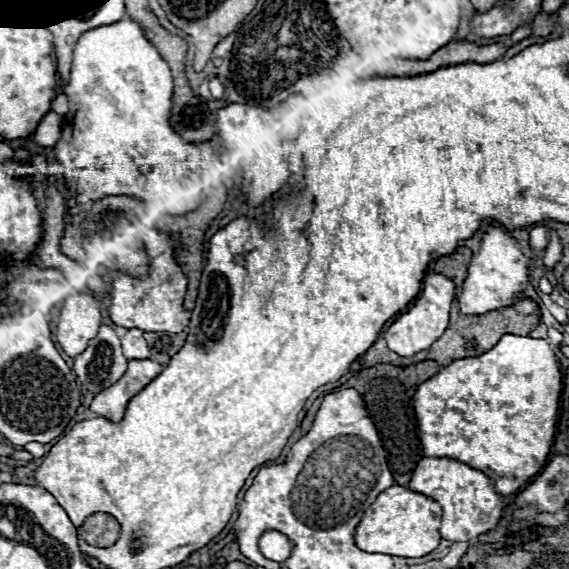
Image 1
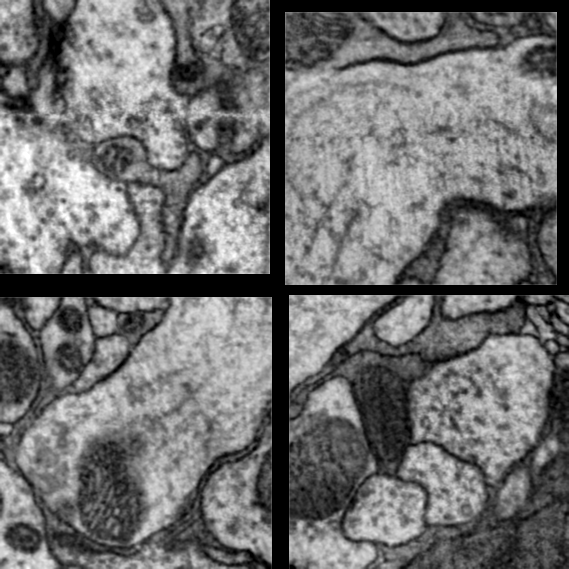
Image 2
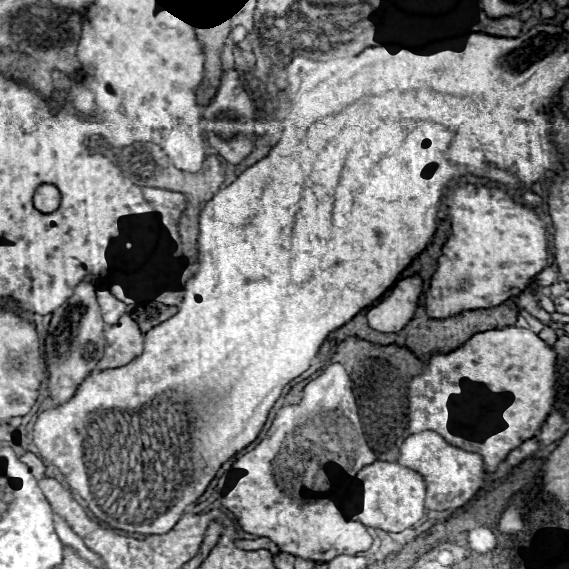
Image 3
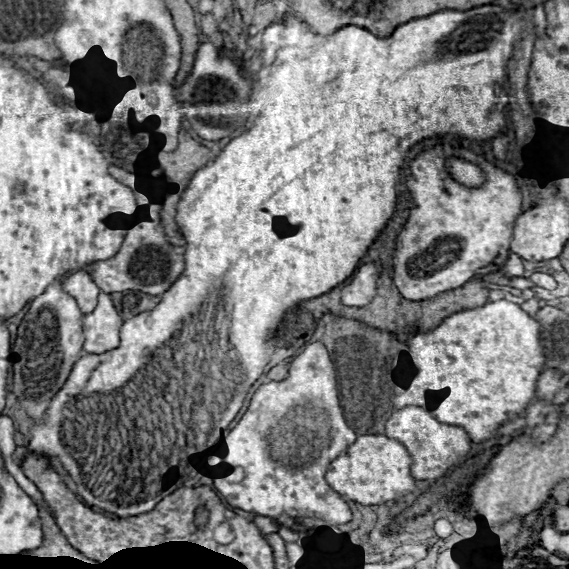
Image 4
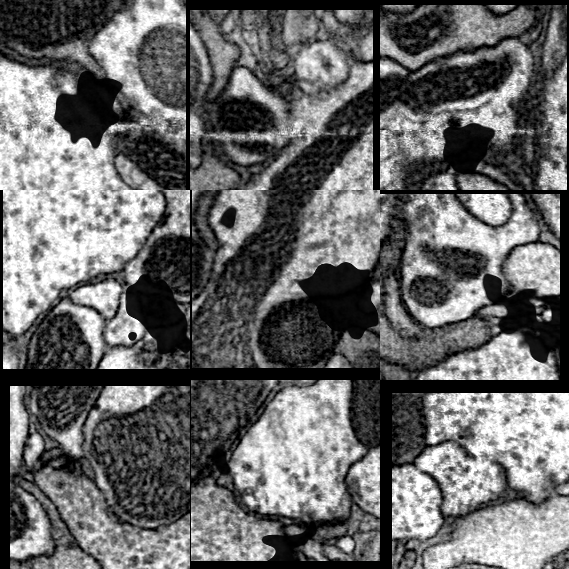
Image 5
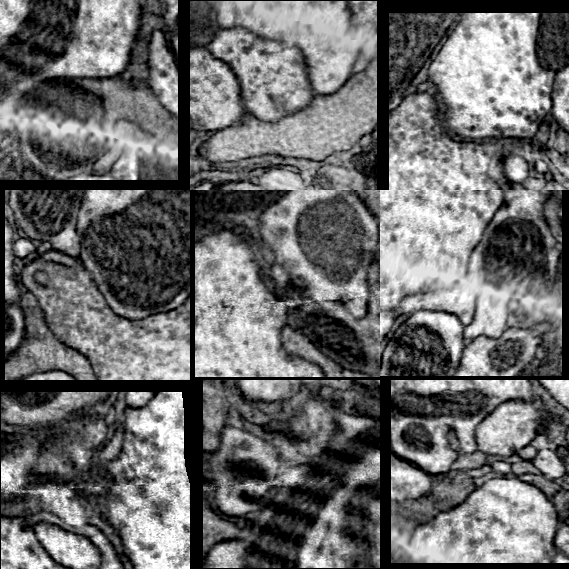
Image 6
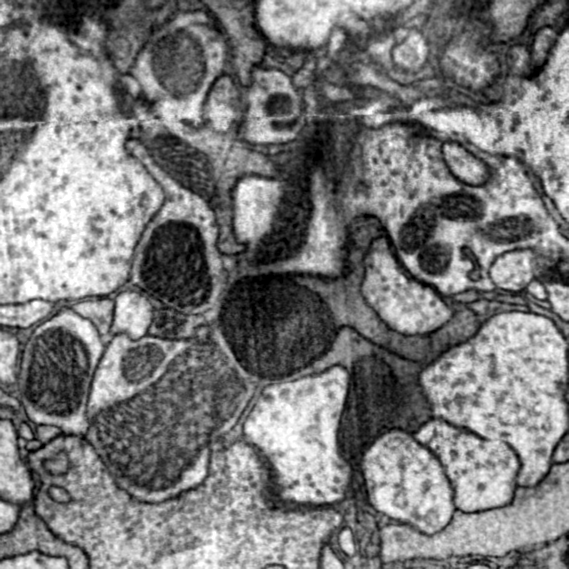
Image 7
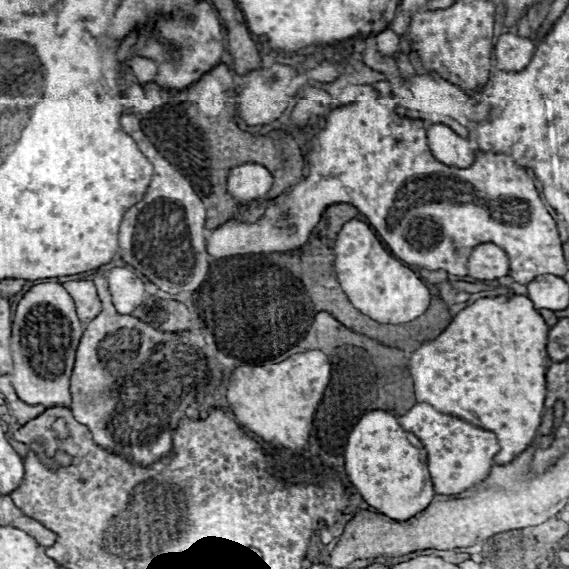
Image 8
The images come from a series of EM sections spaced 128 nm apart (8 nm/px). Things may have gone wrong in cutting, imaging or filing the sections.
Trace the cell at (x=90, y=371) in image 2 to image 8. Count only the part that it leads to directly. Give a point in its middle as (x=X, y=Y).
(x=127, y=291)

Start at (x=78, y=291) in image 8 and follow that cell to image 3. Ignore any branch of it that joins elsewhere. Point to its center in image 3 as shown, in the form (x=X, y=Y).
(x=112, y=309)

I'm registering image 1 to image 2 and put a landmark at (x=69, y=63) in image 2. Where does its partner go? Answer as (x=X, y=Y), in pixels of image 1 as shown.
(x=78, y=115)

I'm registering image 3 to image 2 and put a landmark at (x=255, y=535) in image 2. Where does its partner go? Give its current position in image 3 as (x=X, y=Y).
(x=268, y=523)

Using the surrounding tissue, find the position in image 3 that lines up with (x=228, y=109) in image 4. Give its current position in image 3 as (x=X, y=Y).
(x=257, y=127)

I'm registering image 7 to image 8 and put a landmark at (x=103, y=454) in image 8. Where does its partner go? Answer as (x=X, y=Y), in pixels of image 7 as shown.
(x=122, y=474)

